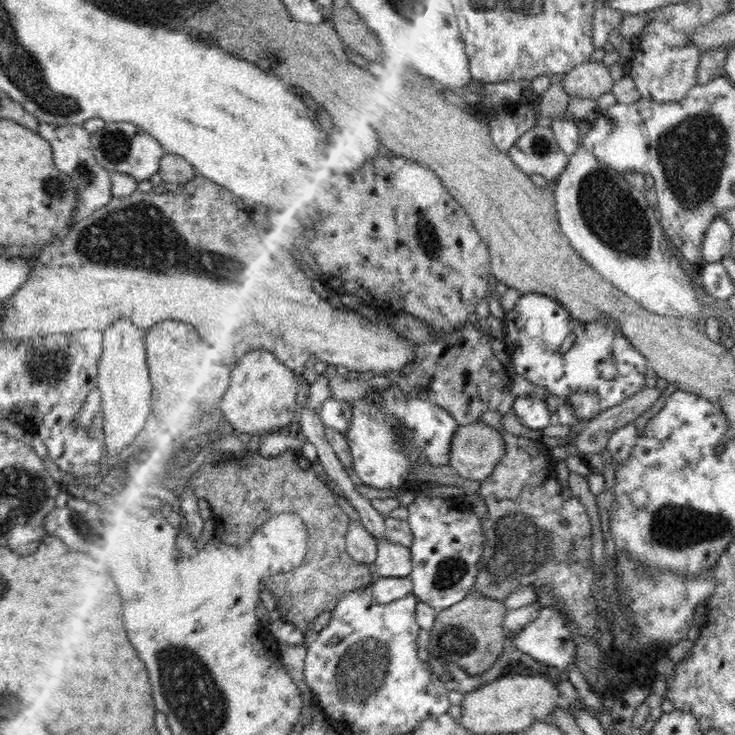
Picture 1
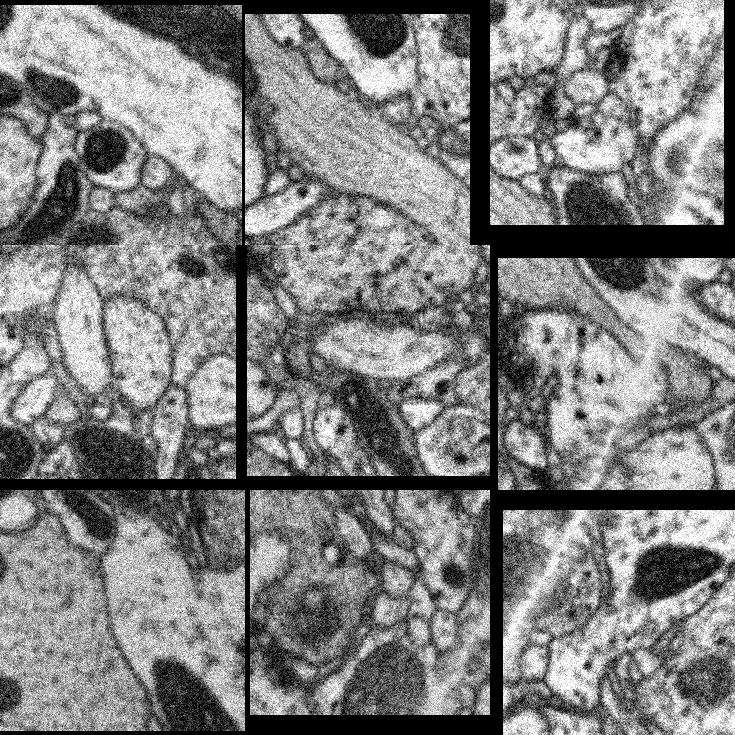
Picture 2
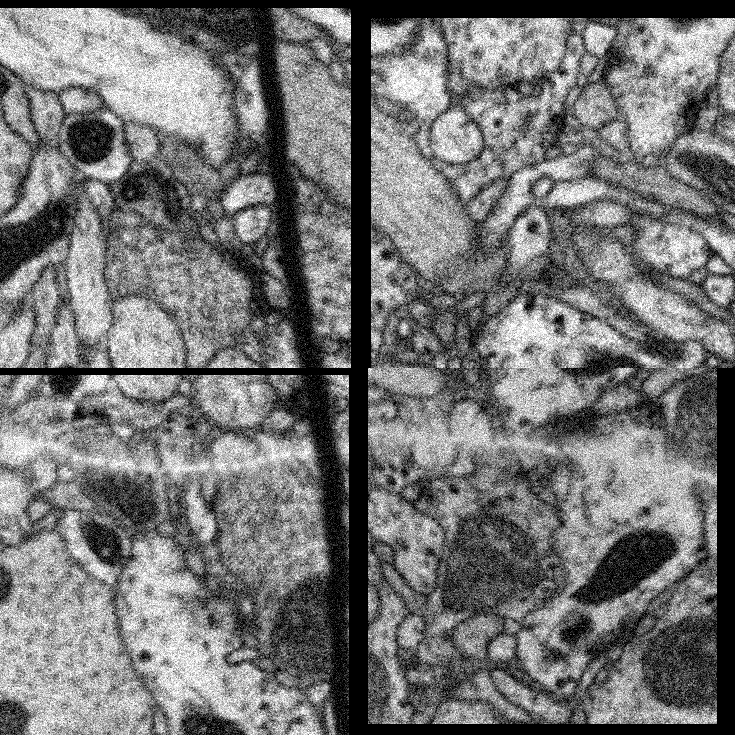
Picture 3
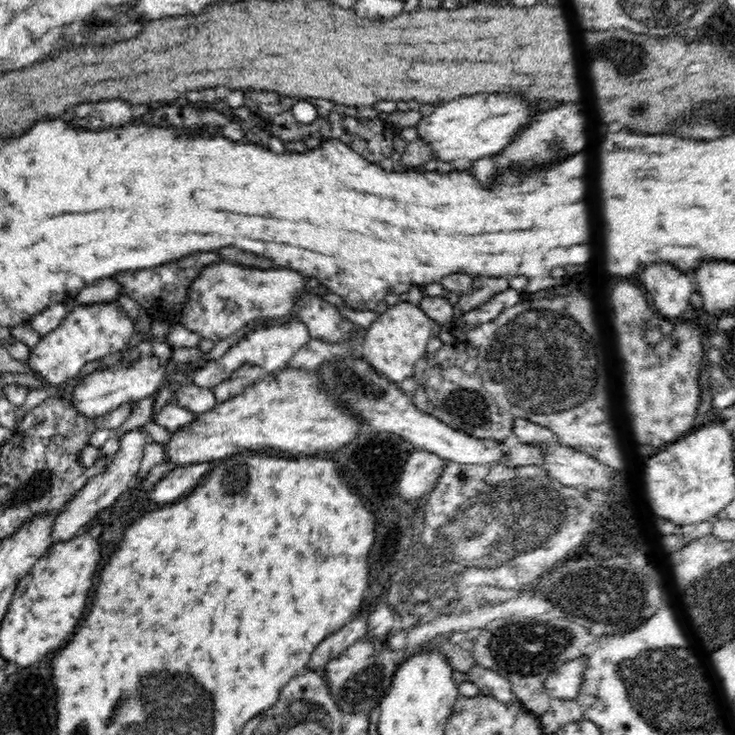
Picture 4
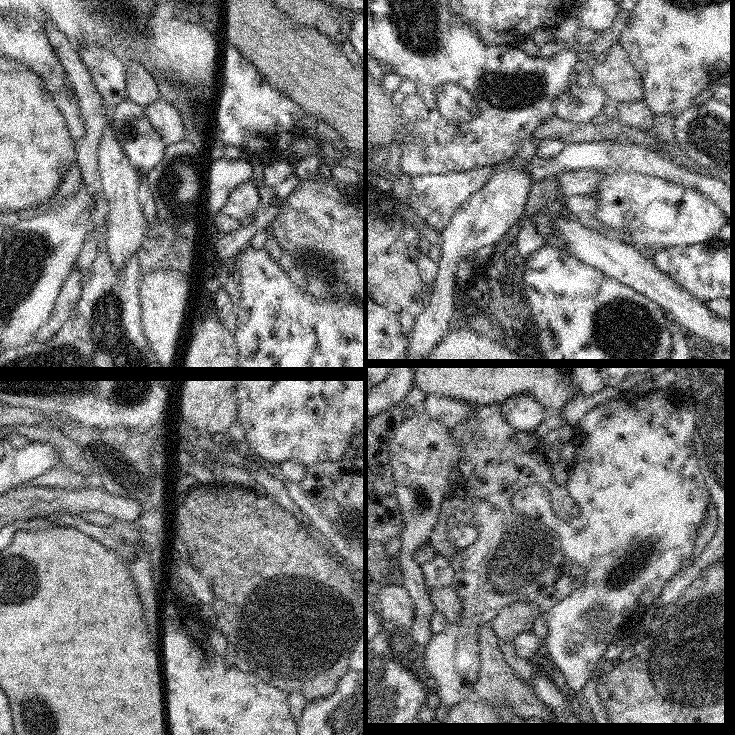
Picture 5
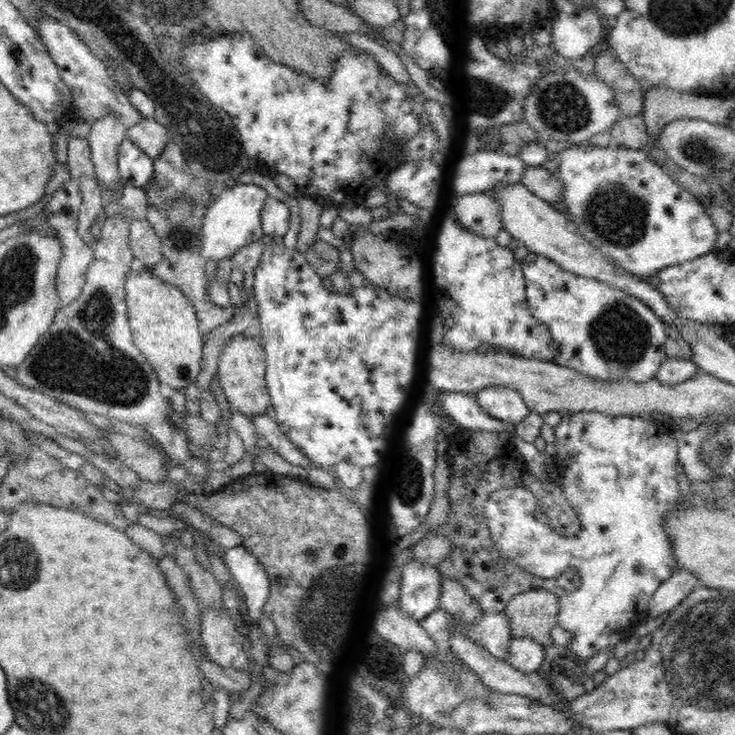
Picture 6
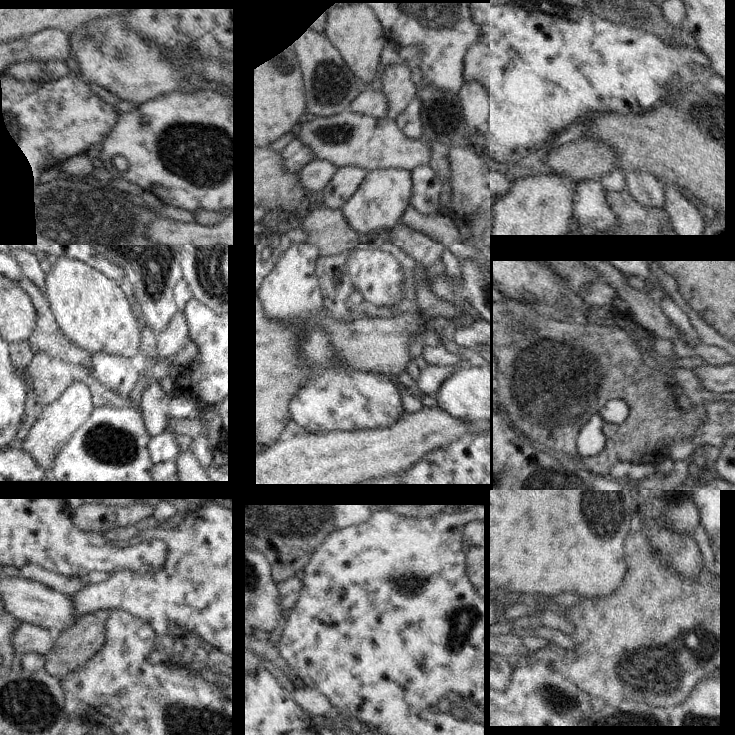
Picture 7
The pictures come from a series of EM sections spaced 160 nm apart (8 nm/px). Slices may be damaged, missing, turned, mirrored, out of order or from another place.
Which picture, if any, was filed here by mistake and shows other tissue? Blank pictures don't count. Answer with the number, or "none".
4

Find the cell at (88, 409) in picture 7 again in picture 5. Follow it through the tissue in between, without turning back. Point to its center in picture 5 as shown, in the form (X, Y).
(217, 179)

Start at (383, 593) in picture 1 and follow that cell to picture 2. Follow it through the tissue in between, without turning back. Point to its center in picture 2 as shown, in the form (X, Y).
(387, 612)

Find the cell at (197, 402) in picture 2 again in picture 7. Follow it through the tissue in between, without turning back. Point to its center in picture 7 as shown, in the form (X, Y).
(2, 302)

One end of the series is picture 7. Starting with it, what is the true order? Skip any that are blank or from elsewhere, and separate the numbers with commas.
7, 6, 5, 3, 2, 1

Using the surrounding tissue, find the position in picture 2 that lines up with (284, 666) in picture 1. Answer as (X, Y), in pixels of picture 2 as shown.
(293, 690)

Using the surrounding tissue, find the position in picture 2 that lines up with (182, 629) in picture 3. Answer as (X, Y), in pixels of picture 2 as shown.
(180, 623)

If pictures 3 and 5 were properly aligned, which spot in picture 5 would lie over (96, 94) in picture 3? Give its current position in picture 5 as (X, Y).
(137, 78)

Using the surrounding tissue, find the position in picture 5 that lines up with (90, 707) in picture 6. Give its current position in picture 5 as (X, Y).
(91, 719)

